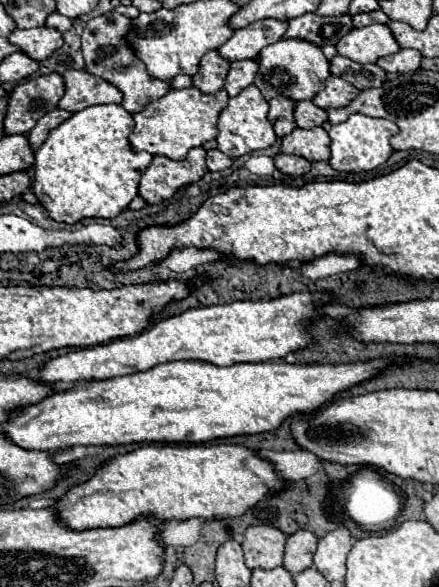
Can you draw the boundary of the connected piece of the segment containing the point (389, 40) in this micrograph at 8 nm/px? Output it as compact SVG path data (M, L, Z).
M380 23L352 29L336 43L336 49L338 55L348 57L356 63L376 63L380 57L400 51L392 31Z

